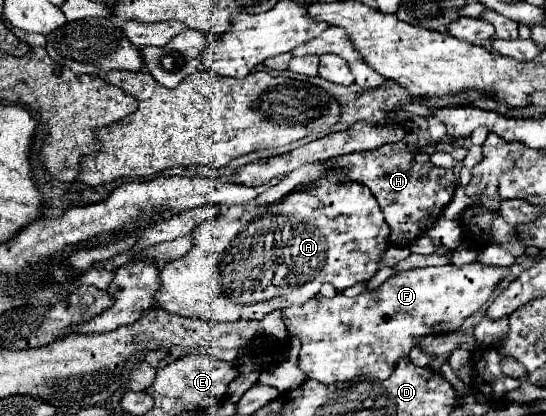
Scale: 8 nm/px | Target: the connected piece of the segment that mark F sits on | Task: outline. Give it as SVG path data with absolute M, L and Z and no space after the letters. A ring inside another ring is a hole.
M453 263L449 265L443 265L443 267L419 267L419 269L409 269L409 271L399 271L395 273L393 277L389 277L381 287L373 289L373 291L363 291L361 295L357 297L345 297L345 295L335 295L333 299L327 299L327 297L313 297L309 299L307 303L303 305L291 305L291 307L285 307L281 309L283 317L285 317L285 327L287 327L287 335L289 337L297 337L301 341L301 351L299 351L299 369L307 375L307 379L317 379L325 385L331 385L331 383L343 383L343 381L351 381L353 377L359 377L359 375L369 375L369 377L375 377L375 379L387 379L391 375L391 371L395 371L397 367L397 361L407 357L409 351L417 345L417 339L419 337L425 337L425 335L433 335L433 333L453 333L461 327L461 323L473 315L475 311L479 311L481 305L485 305L489 301L489 297L493 295L493 289L495 285L509 273L507 267L489 267L489 265L481 265L481 263L469 263L469 265L463 265L463 267L457 267Z

